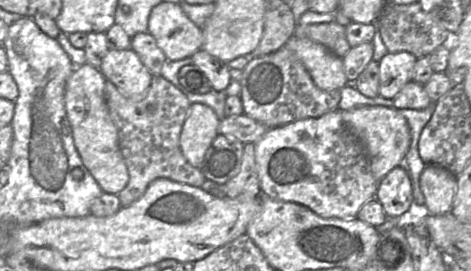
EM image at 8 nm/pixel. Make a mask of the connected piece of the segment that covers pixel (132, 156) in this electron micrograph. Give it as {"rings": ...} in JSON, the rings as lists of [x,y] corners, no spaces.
{"rings":[[[154,75],[146,96],[140,101],[132,101],[106,80],[104,95],[118,131],[119,148],[129,174],[127,185],[117,194],[122,207],[137,201],[149,184],[158,178],[199,188],[203,185],[206,177],[202,170],[193,167],[180,148],[180,135],[191,103],[173,84],[161,75]]]}

